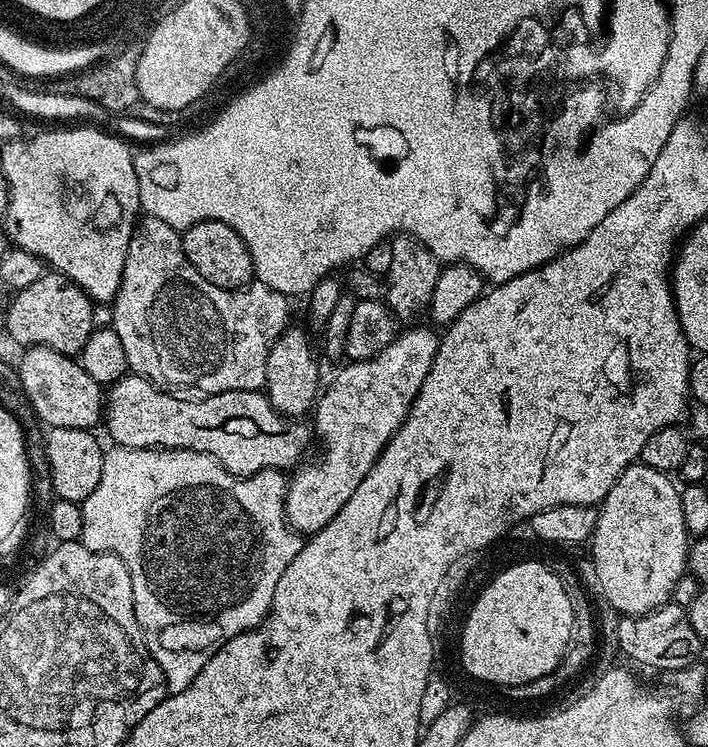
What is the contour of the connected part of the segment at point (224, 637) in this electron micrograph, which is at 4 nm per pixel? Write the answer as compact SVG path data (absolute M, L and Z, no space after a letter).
M112 446L105 451L102 478L98 478L98 486L90 498L82 501L82 534L80 543L95 552L109 552L118 558L130 570L132 575L132 597L134 598L134 614L138 618L138 626L144 635L146 646L158 662L164 675L164 682L169 693L186 690L198 678L202 666L210 662L210 658L230 638L243 632L257 628L268 616L270 606L274 602L274 586L278 586L278 578L282 578L282 570L290 566L290 562L298 554L302 543L301 533L296 532L284 517L284 490L286 476L281 469L267 468L255 472L252 476L231 476L214 457L207 452L195 452L189 448L122 448Z

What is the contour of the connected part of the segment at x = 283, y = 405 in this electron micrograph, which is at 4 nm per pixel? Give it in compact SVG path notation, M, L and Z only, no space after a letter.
M289 326L277 338L266 358L266 378L263 391L274 406L276 412L289 418L304 418L313 411L322 391L320 364L316 361L316 352L312 349L312 340L300 328Z

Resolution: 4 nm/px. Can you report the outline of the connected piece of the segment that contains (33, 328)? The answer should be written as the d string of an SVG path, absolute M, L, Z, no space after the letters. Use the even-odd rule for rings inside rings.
M46 270L36 282L25 288L15 290L14 298L8 304L8 317L4 324L12 335L12 340L19 346L46 346L58 350L73 358L79 357L86 338L90 338L97 323L92 313L94 302L70 278L60 272Z

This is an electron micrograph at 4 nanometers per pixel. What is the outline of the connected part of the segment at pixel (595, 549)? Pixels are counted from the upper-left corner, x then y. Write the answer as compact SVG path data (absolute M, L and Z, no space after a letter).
M642 463L629 464L614 482L610 494L598 508L596 535L590 541L592 568L600 583L600 592L620 616L641 616L653 612L672 600L678 578L686 575L690 533L682 518L680 488L672 485L673 477Z

